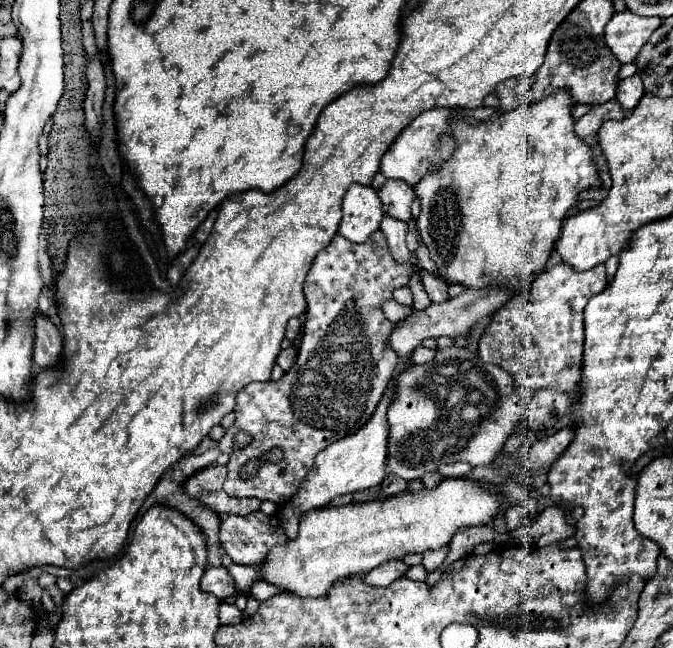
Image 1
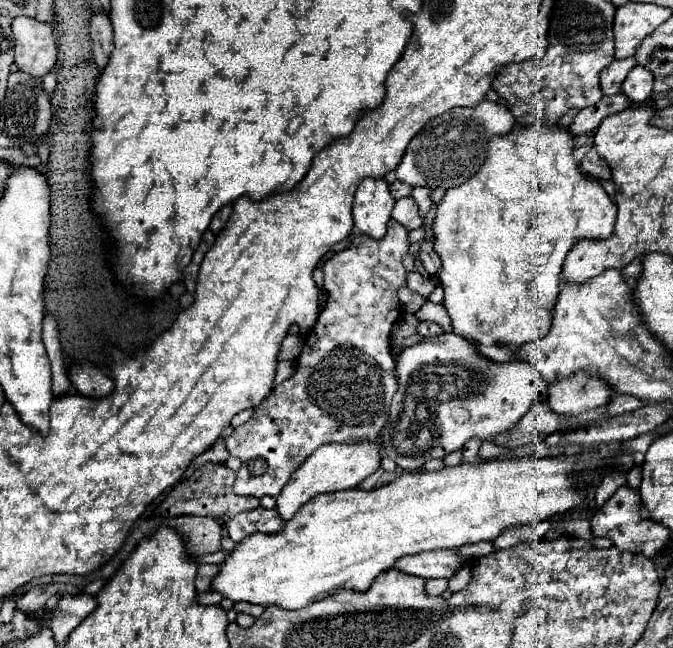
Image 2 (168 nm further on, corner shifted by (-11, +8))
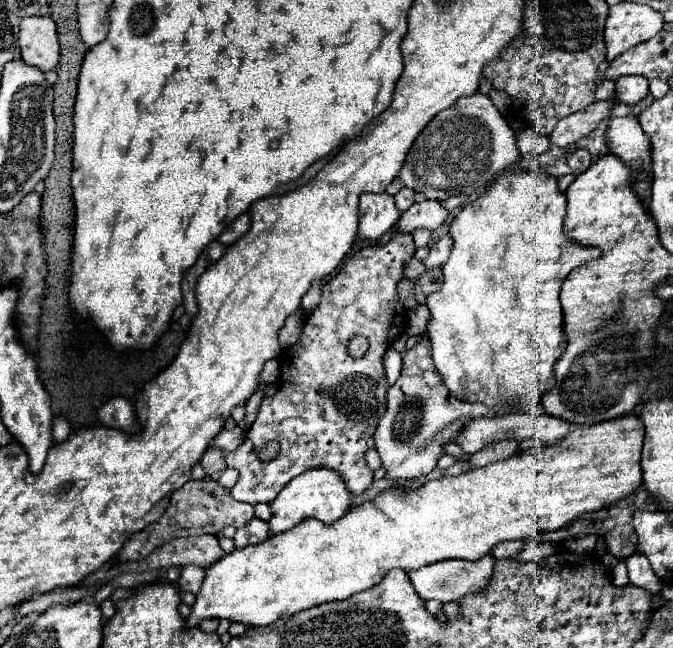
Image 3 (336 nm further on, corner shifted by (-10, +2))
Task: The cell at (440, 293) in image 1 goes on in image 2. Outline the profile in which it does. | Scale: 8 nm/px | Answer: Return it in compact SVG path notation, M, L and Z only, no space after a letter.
M424 241L424 243L422 243L422 249L420 249L420 261L422 261L424 269L426 269L432 277L436 277L438 271L442 269L440 257L436 255L436 251L434 251L434 247L432 247L432 241Z

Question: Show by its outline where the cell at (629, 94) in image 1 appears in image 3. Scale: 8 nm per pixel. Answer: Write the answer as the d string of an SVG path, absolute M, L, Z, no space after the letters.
M625 75L615 81L615 97L625 105L639 103L649 93L649 81L643 75Z

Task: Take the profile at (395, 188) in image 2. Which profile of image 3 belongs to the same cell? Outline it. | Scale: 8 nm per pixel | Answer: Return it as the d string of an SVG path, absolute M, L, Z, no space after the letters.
M403 187L403 189L395 195L395 205L397 205L397 209L399 209L399 211L407 211L407 209L413 205L413 197L415 197L415 191Z

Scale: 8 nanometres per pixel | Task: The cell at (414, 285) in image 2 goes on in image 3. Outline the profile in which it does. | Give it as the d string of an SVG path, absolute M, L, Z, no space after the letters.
M439 269L425 271L425 273L415 281L415 299L417 299L417 303L419 303L419 305L423 305L429 293L439 291L441 281L443 281L443 275L441 275L441 271L439 271Z

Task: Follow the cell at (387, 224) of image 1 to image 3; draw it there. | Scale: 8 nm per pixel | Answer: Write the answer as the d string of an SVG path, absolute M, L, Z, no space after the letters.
M427 199L423 203L413 203L407 213L401 213L401 221L397 223L401 231L413 231L415 227L427 227L429 231L437 229L445 219L449 211L441 205L441 201Z

